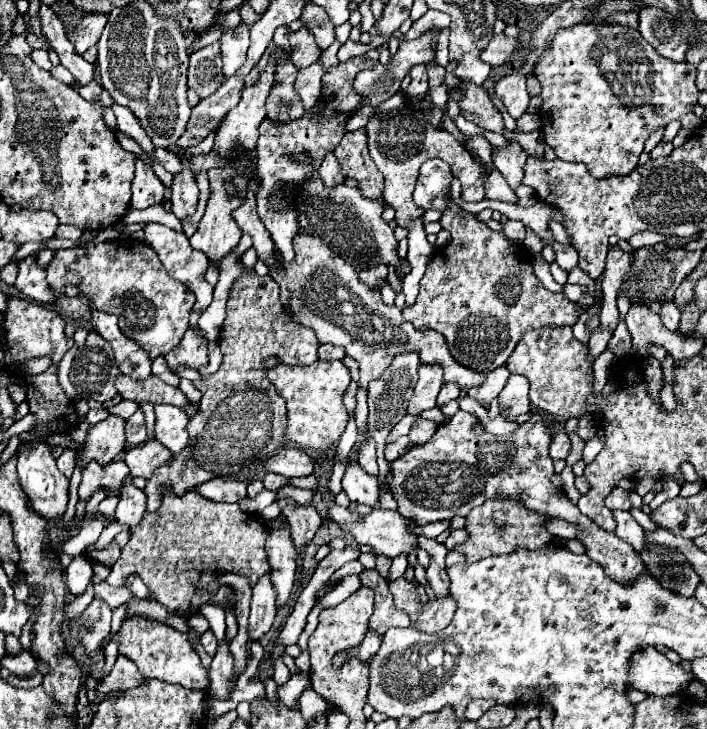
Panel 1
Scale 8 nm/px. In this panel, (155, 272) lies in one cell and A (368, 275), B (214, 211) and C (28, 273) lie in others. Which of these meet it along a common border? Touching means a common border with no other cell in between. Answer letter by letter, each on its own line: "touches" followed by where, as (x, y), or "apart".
A: apart
B: apart
C: touches (49, 284)

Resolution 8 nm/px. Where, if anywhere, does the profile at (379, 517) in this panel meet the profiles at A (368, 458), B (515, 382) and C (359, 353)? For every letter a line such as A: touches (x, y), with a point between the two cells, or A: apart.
A: apart
B: apart
C: apart

